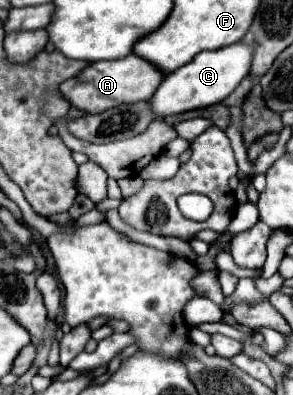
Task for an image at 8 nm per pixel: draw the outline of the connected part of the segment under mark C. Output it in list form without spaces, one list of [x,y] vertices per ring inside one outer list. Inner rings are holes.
[[[243,42],[225,46],[213,52],[197,54],[189,64],[177,68],[161,82],[161,86],[151,98],[153,112],[165,118],[169,114],[181,114],[181,112],[207,108],[211,104],[223,102],[239,86],[239,82],[249,74],[251,60],[253,60],[253,48]]]

